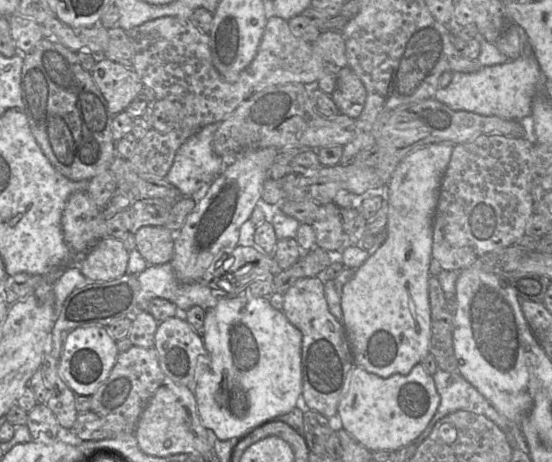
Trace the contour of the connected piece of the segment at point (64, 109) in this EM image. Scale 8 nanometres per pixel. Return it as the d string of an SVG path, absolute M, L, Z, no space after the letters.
M43 38L32 51L27 54L22 54L24 61L22 67L22 99L25 105L25 113L28 117L28 122L32 134L34 135L38 145L44 155L48 158L53 167L60 172L64 177L71 181L90 180L93 177L110 169L111 163L116 156L115 141L112 138L112 119L114 115L110 112L108 103L101 91L97 87L91 72L86 71L80 64L77 53L68 49L54 39Z

